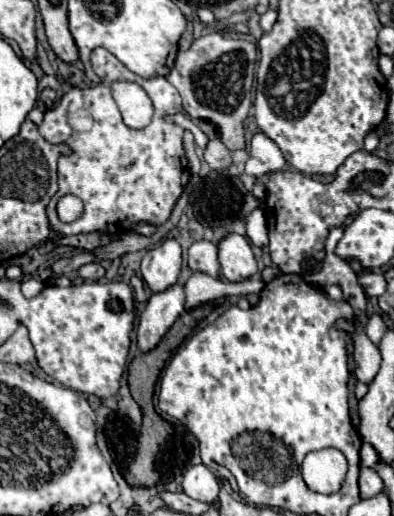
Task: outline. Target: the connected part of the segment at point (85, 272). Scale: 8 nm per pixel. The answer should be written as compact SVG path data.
M92 262L92 264L84 264L78 268L78 276L84 278L84 280L102 280L104 278L104 268L98 264L98 262Z

